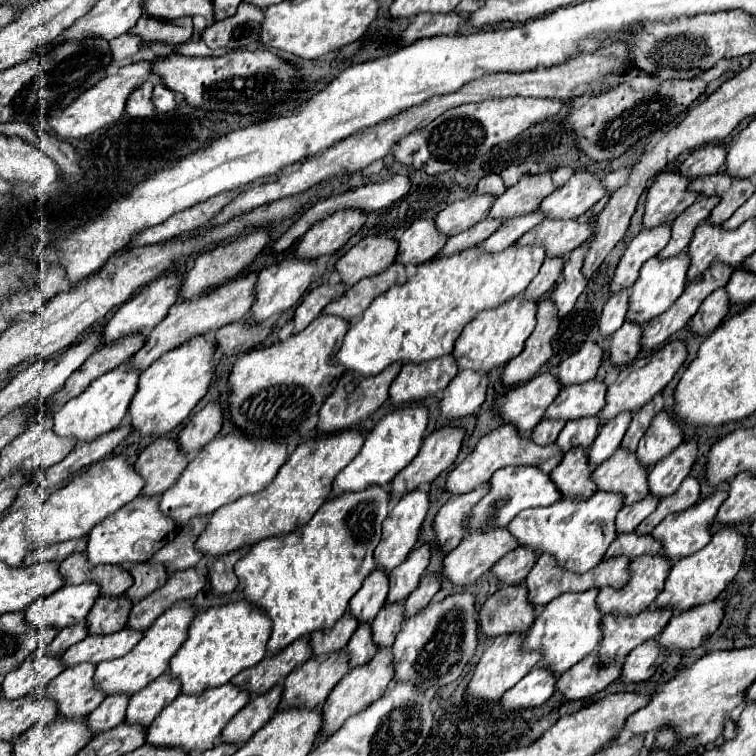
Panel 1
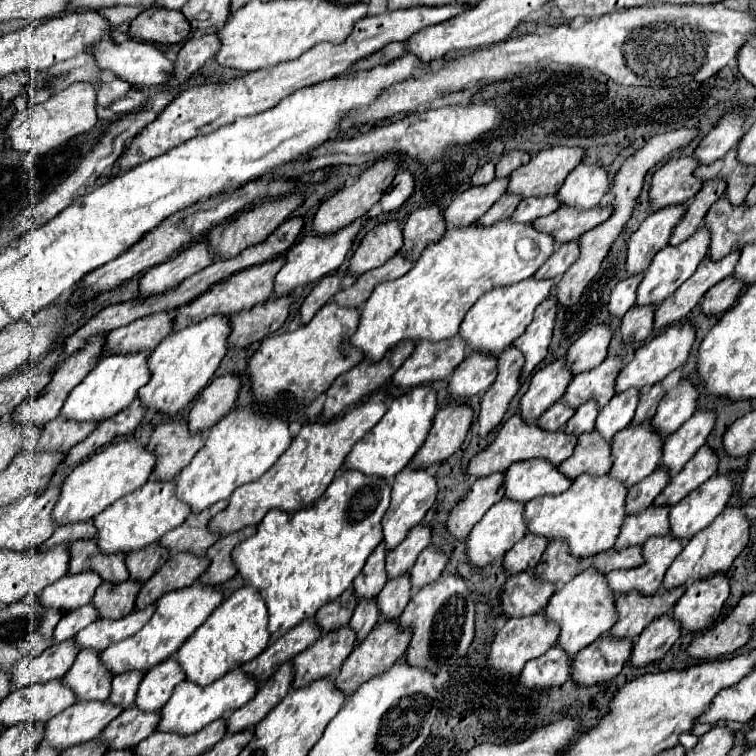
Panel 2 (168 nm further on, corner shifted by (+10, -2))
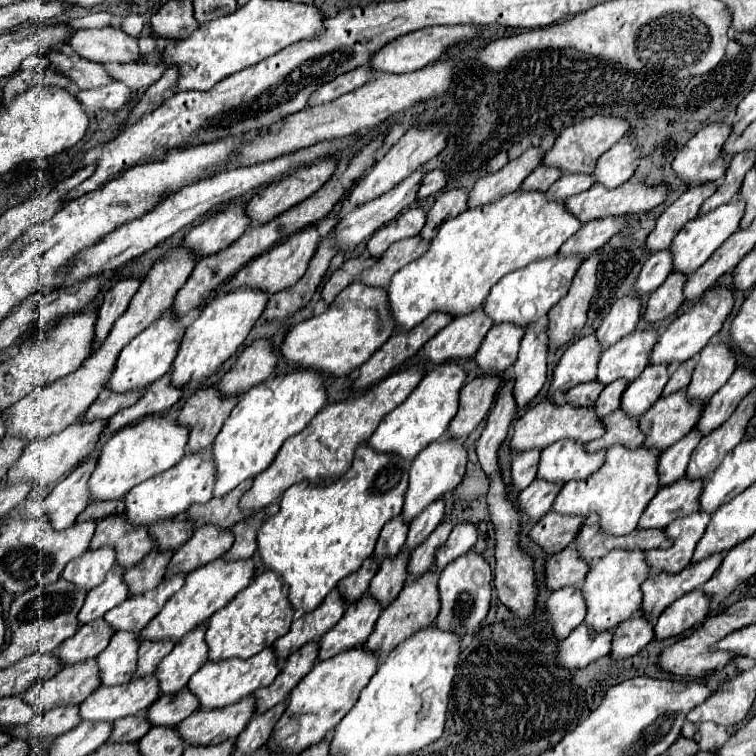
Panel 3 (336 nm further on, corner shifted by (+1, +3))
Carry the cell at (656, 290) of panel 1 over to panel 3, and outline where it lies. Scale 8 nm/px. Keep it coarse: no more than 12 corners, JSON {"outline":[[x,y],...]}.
{"outline":[[732,199],[686,223],[672,241],[674,271],[694,273],[740,227]]}

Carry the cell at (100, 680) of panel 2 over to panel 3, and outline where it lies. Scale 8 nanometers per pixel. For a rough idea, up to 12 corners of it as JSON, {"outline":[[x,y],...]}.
{"outline":[[118,631],[96,657],[102,685],[134,677],[138,635]]}

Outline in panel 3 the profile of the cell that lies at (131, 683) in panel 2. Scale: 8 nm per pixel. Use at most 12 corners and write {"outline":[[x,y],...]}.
{"outline":[[142,641],[136,677],[156,671],[174,643]]}

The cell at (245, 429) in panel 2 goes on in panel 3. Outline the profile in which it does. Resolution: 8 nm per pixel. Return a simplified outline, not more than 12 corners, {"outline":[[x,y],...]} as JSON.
{"outline":[[320,373],[246,391],[212,451],[214,497],[262,473],[324,407]]}

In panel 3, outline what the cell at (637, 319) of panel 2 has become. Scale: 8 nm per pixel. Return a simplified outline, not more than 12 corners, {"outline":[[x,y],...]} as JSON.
{"outline":[[670,273],[644,311],[648,323],[682,305],[686,275]]}

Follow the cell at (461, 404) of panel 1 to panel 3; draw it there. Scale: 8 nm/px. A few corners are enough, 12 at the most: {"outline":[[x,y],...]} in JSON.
{"outline":[[492,327],[476,353],[486,373],[514,365],[526,327]]}

